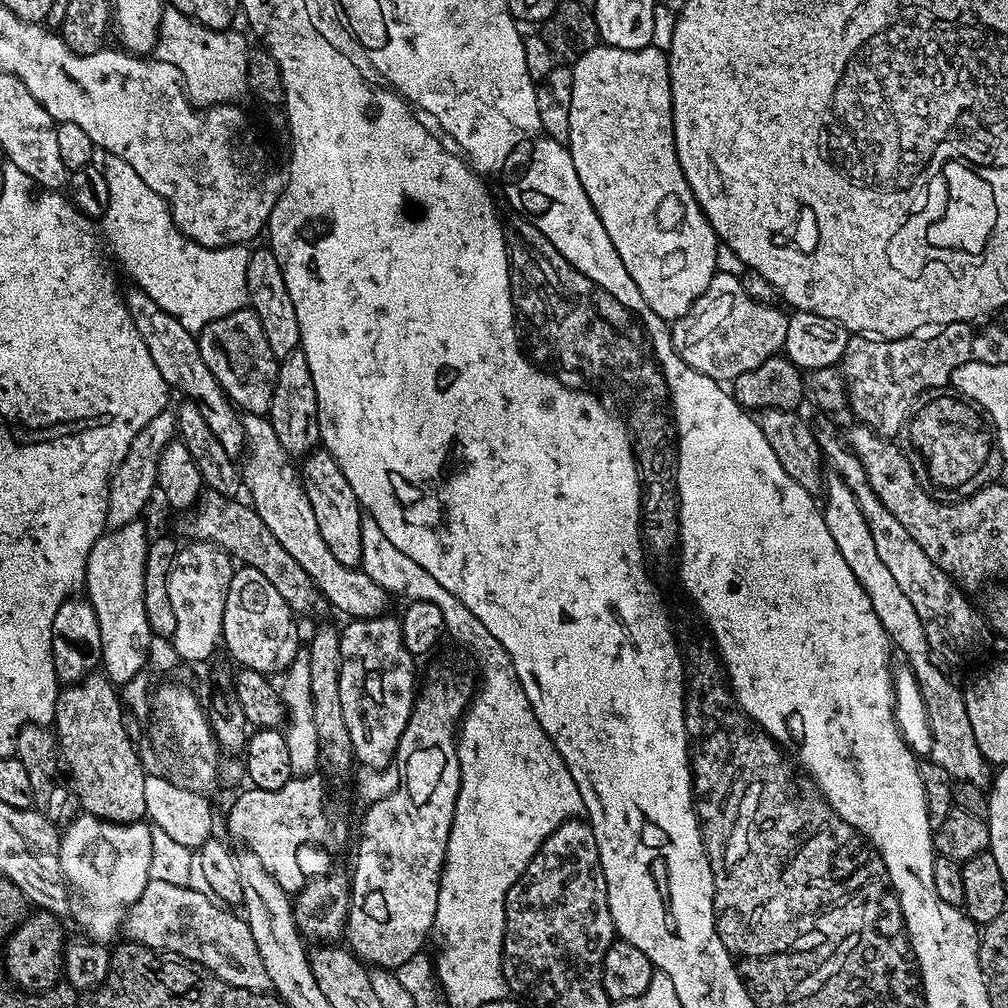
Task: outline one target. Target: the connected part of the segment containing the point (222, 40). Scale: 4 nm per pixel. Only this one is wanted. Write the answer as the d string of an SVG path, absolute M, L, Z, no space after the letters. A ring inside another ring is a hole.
M168 6L161 14L154 56L157 60L178 66L184 78L184 90L193 104L231 104L237 99L235 96L245 95L248 87L249 37L236 31L207 28Z

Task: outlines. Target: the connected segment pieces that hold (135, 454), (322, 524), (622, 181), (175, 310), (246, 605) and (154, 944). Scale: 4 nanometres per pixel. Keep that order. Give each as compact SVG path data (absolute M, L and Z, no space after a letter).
M172 410L158 413L150 418L150 422L146 422L146 426L142 426L142 430L138 430L134 442L130 442L130 450L126 450L126 458L122 458L122 462L116 465L108 485L109 529L120 528L141 519L140 511L151 502L152 491L155 493L158 488L156 475L162 450L166 450L168 443L177 439L177 436L176 414Z
M327 450L309 452L303 457L298 471L304 482L306 498L310 498L310 506L314 509L314 519L318 521L318 530L326 546L330 546L330 554L342 562L347 568L360 568L362 558L362 511L358 498L354 498L354 490L350 482L346 482L346 474L334 462Z
M597 46L582 54L571 70L570 134L566 147L574 158L574 170L578 170L586 198L590 198L598 218L602 218L622 266L630 270L630 278L642 290L650 310L669 322L682 318L717 274L718 241L678 162L667 55L655 46L638 50Z
M108 156L105 161L102 169L108 179L109 209L102 216L104 236L110 247L120 247L120 264L136 283L133 285L194 334L210 322L245 307L249 249L242 244L207 248L188 239L176 229L167 202L134 174L130 162L122 162L117 156Z
M247 566L233 571L230 590L226 594L224 611L223 647L237 660L240 668L249 668L255 672L273 674L287 673L297 663L296 651L301 651L300 632L296 629L297 617L291 606L274 590L274 582L266 574Z
M149 880L141 897L132 904L125 914L122 927L123 935L131 943L140 944L143 948L161 954L171 954L181 960L191 960L193 964L212 972L219 980L225 980L230 986L267 993L272 987L270 974L266 974L266 966L262 966L262 954L258 954L258 946L254 946L254 934L250 934L250 926L243 915L235 916L235 911L221 906L207 891L195 892L195 887L170 886L170 882Z

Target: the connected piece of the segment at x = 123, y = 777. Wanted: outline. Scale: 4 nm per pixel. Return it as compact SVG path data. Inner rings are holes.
M95 672L89 673L79 683L61 689L56 700L53 720L62 760L74 780L72 789L79 799L81 809L98 819L116 824L138 822L146 816L144 795L146 768L143 768L134 748L133 738L127 734L126 718L125 715L122 716L122 710L124 711L124 706L115 685L103 673Z

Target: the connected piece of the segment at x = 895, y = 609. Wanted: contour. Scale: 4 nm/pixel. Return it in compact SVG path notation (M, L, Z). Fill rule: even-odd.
M835 474L829 477L822 488L822 511L826 530L830 530L830 538L834 538L842 558L846 558L846 566L854 570L854 578L858 578L862 590L866 590L866 598L870 598L870 606L874 606L874 614L878 614L889 640L899 651L901 648L908 655L908 664L916 675L916 688L920 691L920 700L924 703L925 714L928 715L928 728L932 731L931 760L951 774L953 781L965 780L971 784L987 785L990 780L990 764L984 759L977 739L974 738L961 685L956 685L934 659L926 642L926 630L910 598L906 598L904 591L898 587L898 581L890 575L890 570L886 570L878 549L874 547L870 526L866 526L866 518L862 518L862 510L858 510L858 502L850 486L846 486L846 482L842 482Z

